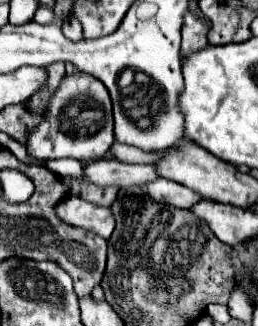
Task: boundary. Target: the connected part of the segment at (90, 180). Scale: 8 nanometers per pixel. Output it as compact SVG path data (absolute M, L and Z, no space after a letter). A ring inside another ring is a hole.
M100 158L94 160L92 164L84 166L82 176L64 176L62 184L66 186L66 196L74 198L80 194L84 184L94 184L94 186L140 186L150 180L156 180L158 174L154 166L150 164L126 164L114 158Z

